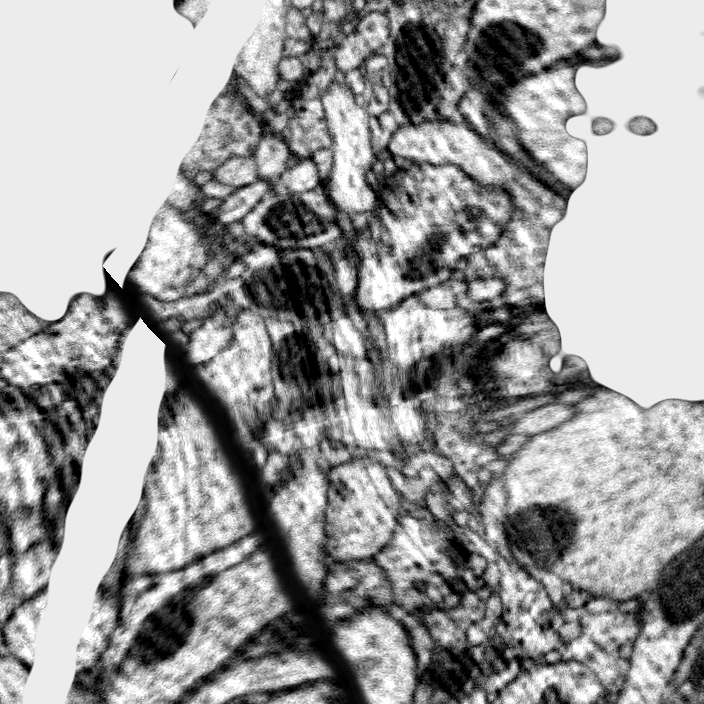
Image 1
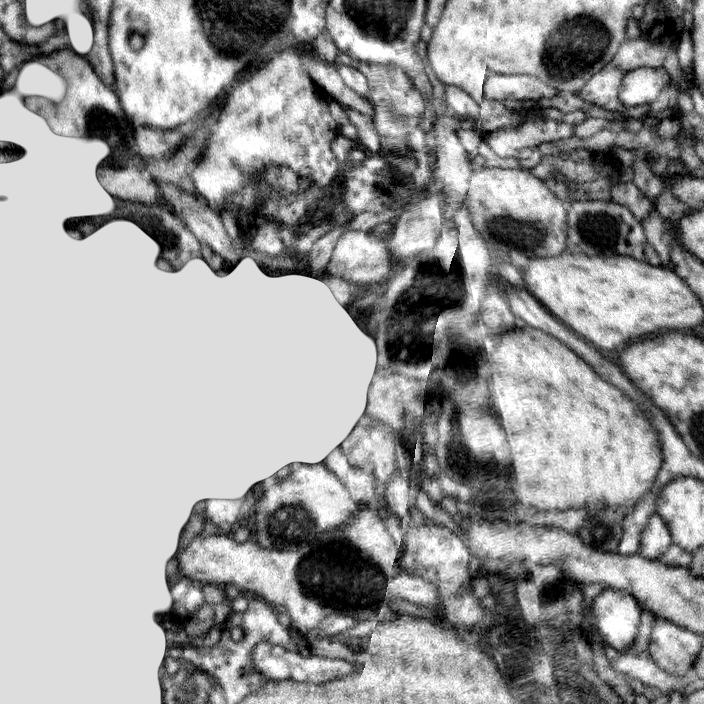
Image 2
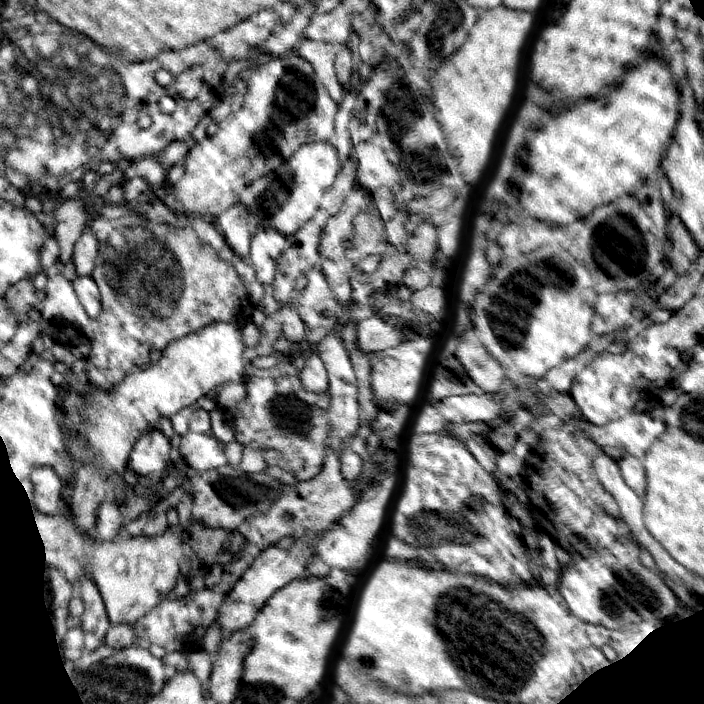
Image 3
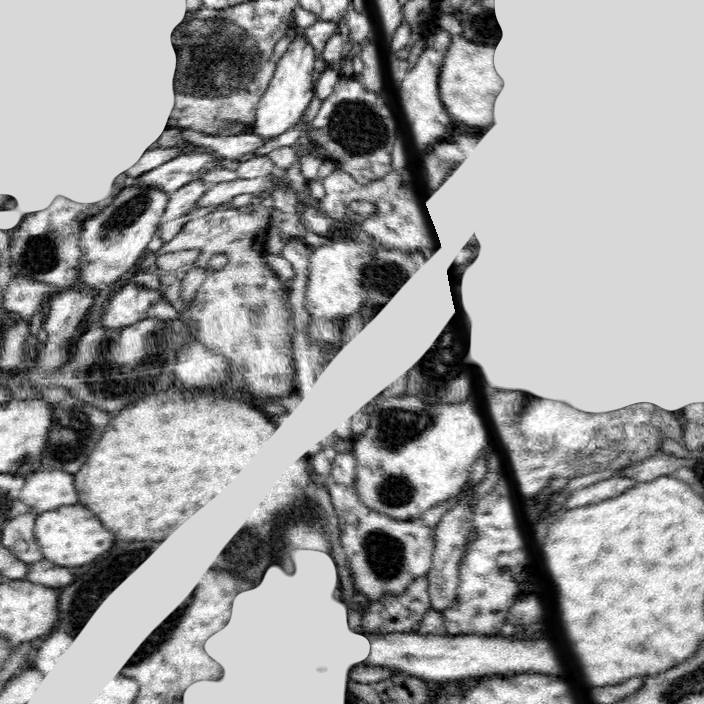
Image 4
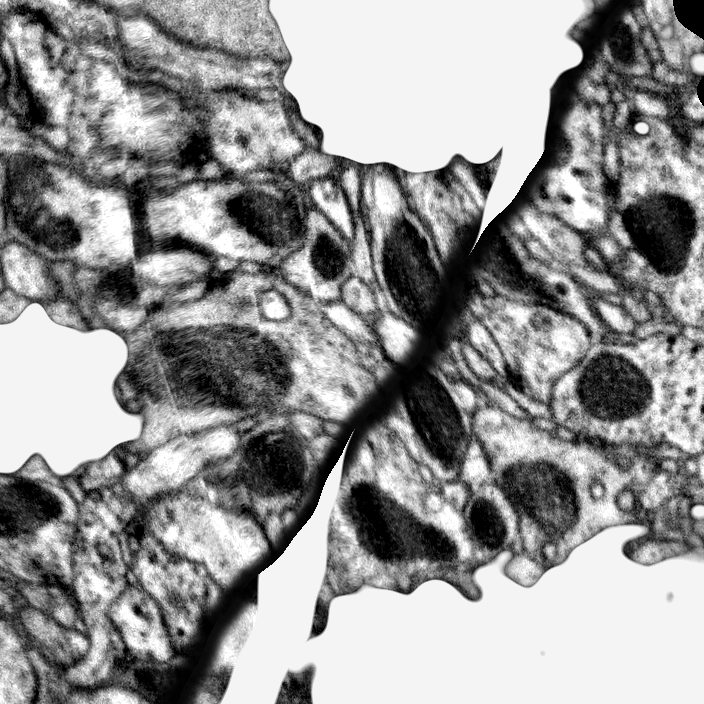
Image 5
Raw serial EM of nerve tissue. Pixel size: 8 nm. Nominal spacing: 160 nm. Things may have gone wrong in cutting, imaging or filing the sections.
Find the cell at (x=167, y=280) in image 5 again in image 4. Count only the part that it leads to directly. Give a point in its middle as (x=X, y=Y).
(x=131, y=303)

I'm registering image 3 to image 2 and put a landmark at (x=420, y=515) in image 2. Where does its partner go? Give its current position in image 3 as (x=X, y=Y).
(x=334, y=105)

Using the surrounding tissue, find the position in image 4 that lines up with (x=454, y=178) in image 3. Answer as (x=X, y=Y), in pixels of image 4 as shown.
(x=185, y=362)

